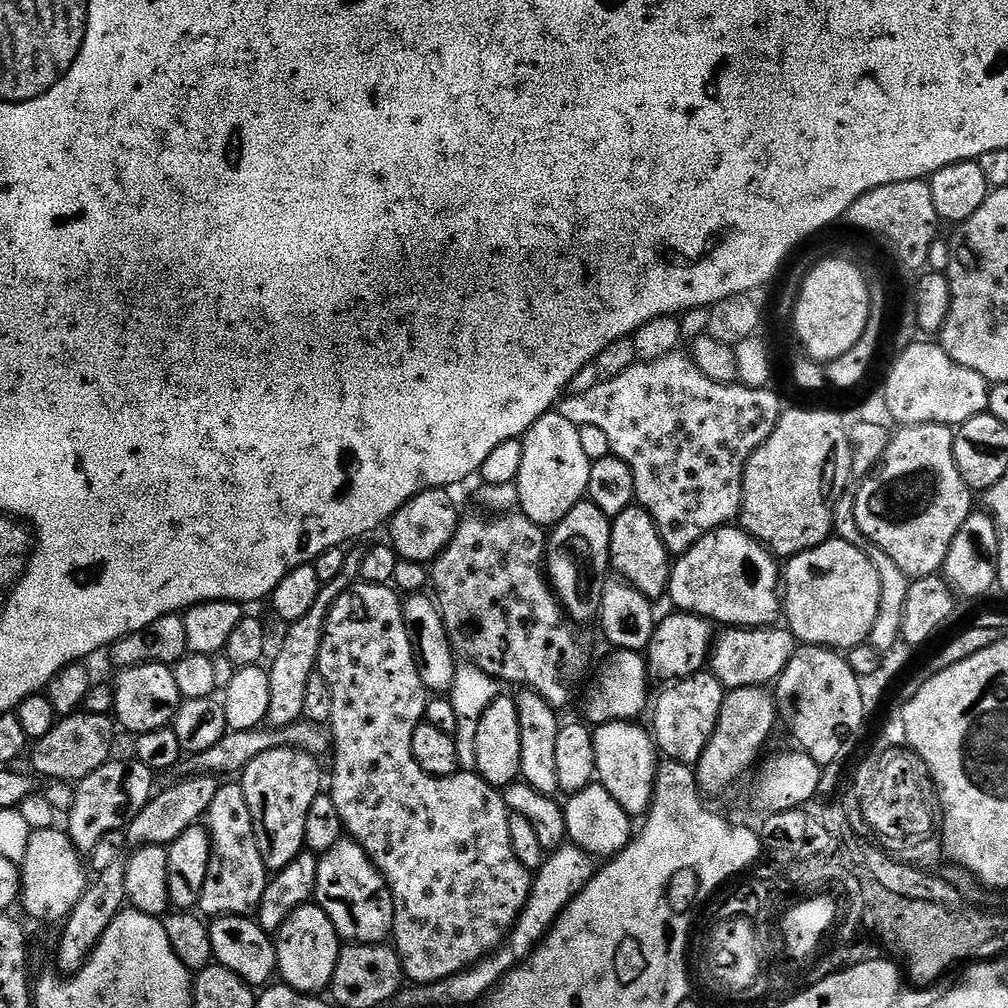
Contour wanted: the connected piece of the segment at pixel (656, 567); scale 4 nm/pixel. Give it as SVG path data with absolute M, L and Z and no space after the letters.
M633 506L612 520L611 567L620 571L619 575L633 584L649 600L656 602L667 593L670 579L670 553L654 518L645 508Z

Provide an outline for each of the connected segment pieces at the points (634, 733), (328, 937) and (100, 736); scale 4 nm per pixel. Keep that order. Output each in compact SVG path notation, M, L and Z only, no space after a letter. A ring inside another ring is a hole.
M626 720L614 721L612 724L599 725L592 733L599 783L610 790L610 794L614 794L618 806L622 806L622 810L626 810L633 818L643 817L651 809L656 794L658 769L658 749L653 733L649 729L647 732L646 729L639 728L638 725L640 724Z
M315 902L303 904L275 933L276 966L278 976L283 983L295 992L320 994L320 991L331 985L340 958L342 941L334 930L334 922Z
M87 710L57 719L54 730L50 730L46 738L35 741L30 752L33 766L45 776L45 781L79 782L82 778L94 774L98 766L113 759L112 724L114 728L111 715L100 715Z

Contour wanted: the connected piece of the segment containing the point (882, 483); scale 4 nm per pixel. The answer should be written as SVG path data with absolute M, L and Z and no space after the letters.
M938 424L901 427L888 441L883 463L856 492L859 535L886 550L909 578L935 576L948 557L958 530L974 510L973 493L954 462L955 431Z

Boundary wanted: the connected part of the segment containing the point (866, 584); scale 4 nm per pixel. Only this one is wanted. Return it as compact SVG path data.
M829 538L825 540L823 544L819 544L817 548L811 548L805 552L799 552L798 555L791 557L791 559L783 565L782 612L785 617L788 615L788 621L786 621L787 627L801 645L825 645L835 650L851 650L858 647L859 644L865 643L865 641L867 641L872 635L872 627L878 618L878 610L880 609L880 583L878 582L878 570L874 570L870 558L866 558L866 554L863 551L858 550L851 539L836 539L837 538Z

